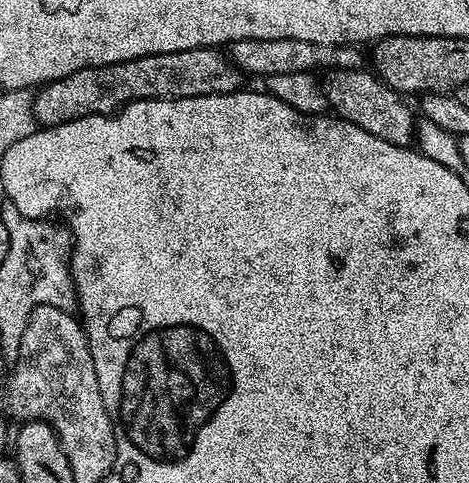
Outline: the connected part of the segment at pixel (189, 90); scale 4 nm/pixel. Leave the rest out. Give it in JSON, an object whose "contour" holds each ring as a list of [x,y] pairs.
{"contour":[[[200,46],[183,52],[152,54],[135,60],[127,60],[110,66],[88,66],[71,76],[63,76],[54,82],[47,82],[32,95],[33,121],[38,127],[58,126],[83,116],[92,114],[111,114],[126,106],[129,102],[138,102],[148,98],[190,98],[191,96],[211,96],[212,94],[234,94],[242,89],[243,75],[238,66],[234,66],[220,49]]]}

